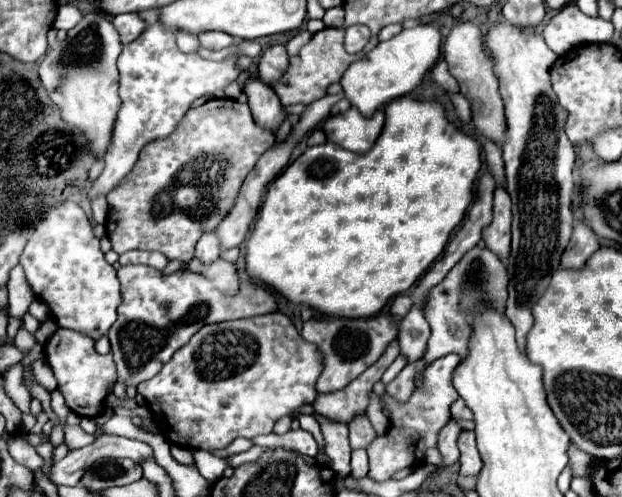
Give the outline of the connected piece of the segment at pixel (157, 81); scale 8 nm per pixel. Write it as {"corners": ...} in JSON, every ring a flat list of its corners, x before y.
{"corners":[[161,21,149,25,141,37,137,37,137,41,125,45,117,63,121,73,121,109,117,113,113,137,105,153,105,169,93,181,87,195,89,201,115,189,115,185,129,173,129,169,133,169,143,145,157,137,167,137,197,97,211,95,233,83,239,75,235,61,237,57,229,57,225,61,207,61,197,53,181,53,175,45,173,29]]}

